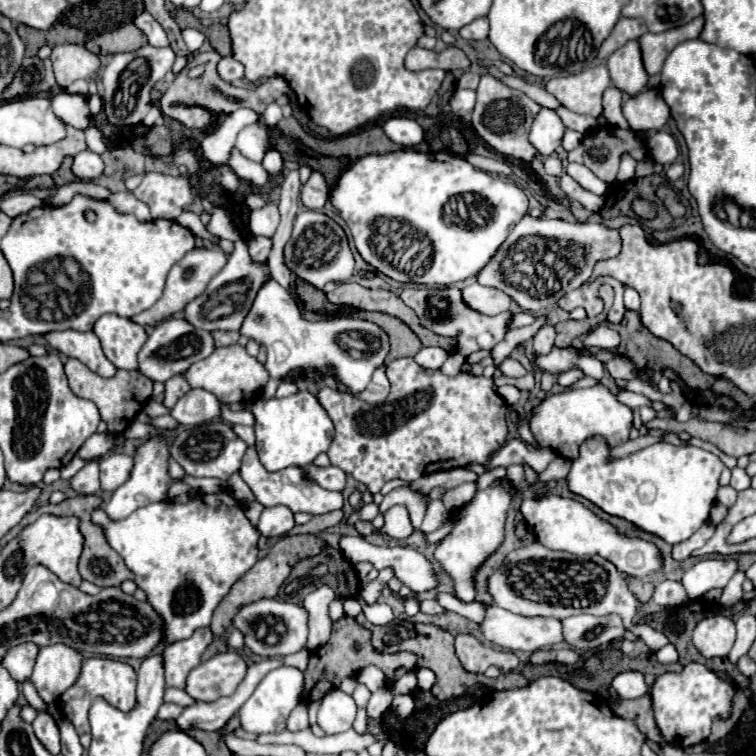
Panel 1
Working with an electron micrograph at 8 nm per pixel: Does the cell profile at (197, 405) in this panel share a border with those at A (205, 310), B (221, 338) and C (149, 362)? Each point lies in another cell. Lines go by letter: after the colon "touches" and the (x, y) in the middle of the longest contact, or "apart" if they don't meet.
A: apart
B: apart
C: apart

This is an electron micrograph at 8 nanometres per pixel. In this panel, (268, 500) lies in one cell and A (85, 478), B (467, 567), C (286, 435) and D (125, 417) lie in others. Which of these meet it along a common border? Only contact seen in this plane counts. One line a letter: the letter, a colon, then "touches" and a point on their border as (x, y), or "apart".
A: apart
B: apart
C: touches (270, 470)
D: apart

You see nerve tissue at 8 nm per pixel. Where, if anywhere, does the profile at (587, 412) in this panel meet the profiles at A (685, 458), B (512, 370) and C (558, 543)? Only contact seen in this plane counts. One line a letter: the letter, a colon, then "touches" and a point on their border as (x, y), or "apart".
A: touches (588, 438)
B: apart
C: apart

